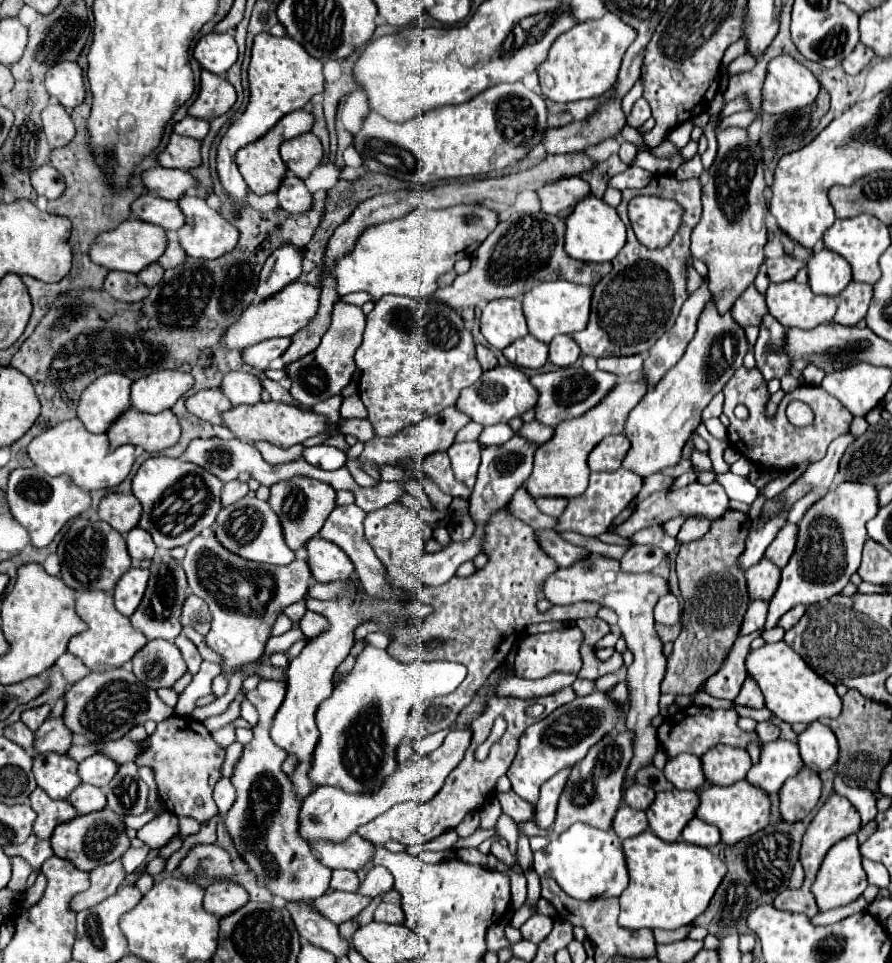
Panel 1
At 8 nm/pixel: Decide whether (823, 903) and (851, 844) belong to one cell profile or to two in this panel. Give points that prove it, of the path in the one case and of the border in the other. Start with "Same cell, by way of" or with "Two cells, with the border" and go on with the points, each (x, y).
Same cell, by way of (826, 899), (833, 876)

